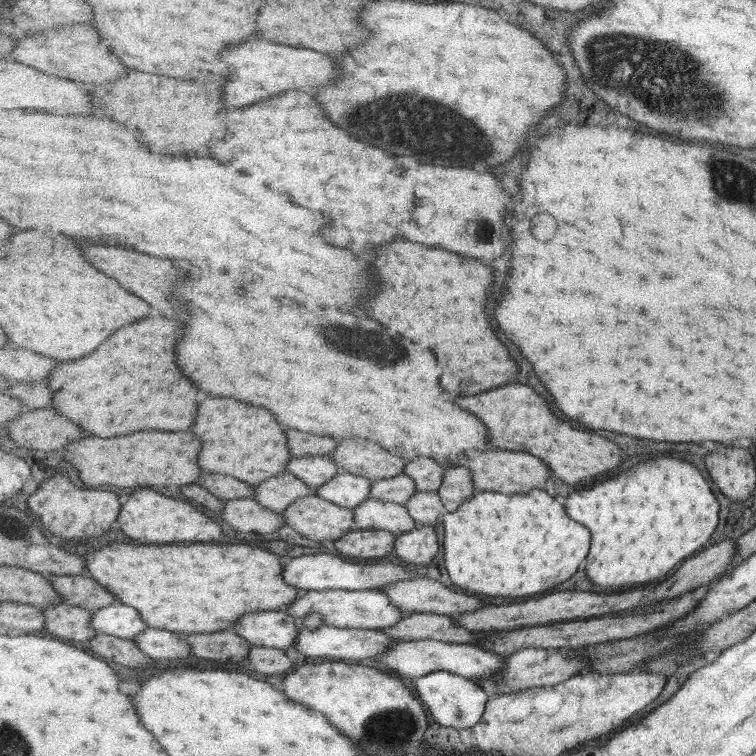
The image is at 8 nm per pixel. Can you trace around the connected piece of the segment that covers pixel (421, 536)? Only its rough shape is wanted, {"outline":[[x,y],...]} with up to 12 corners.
{"outline":[[433,525],[417,526],[396,539],[407,564],[429,564],[441,542]]}

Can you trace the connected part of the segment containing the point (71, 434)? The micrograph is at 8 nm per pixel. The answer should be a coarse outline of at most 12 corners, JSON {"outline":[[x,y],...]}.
{"outline":[[54,408],[8,421],[15,448],[49,452],[79,440],[81,428]]}

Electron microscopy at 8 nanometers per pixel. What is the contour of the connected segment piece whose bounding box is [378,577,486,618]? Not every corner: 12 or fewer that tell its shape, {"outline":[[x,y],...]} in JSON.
{"outline":[[427,577],[378,590],[407,614],[455,618],[486,608]]}

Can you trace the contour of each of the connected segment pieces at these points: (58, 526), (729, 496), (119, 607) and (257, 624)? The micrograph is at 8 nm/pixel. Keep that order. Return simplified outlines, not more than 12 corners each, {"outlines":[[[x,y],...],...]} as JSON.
{"outlines":[[[63,474],[27,500],[62,540],[103,534],[115,492],[81,490]],[[719,444],[705,459],[725,500],[755,490],[745,448]],[[121,602],[95,611],[104,634],[133,640],[149,628]],[[285,611],[242,617],[233,631],[252,645],[294,655],[300,621]]]}

